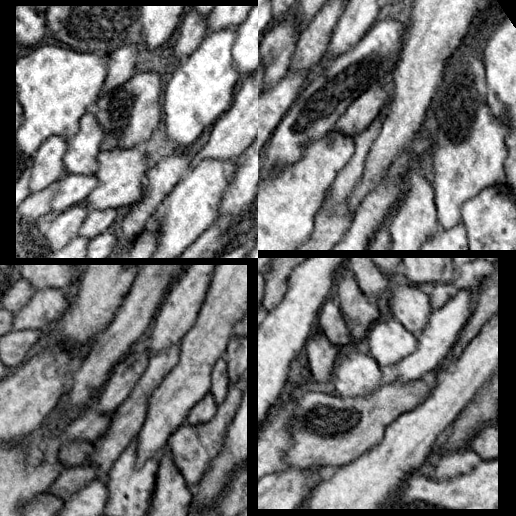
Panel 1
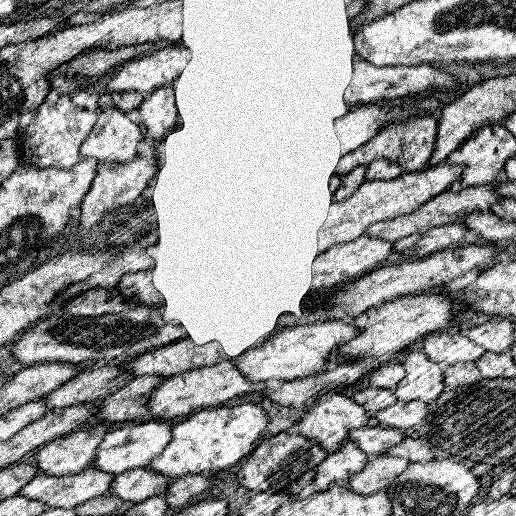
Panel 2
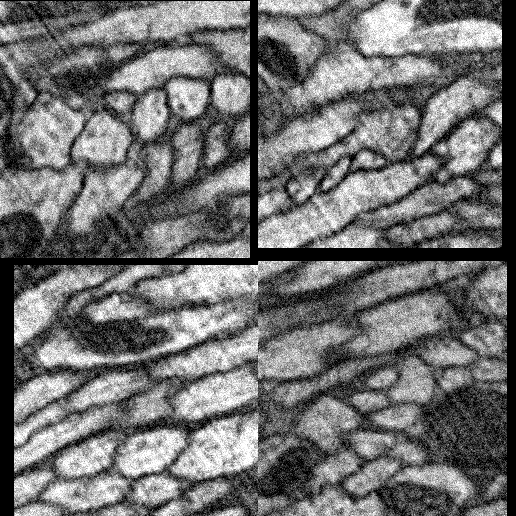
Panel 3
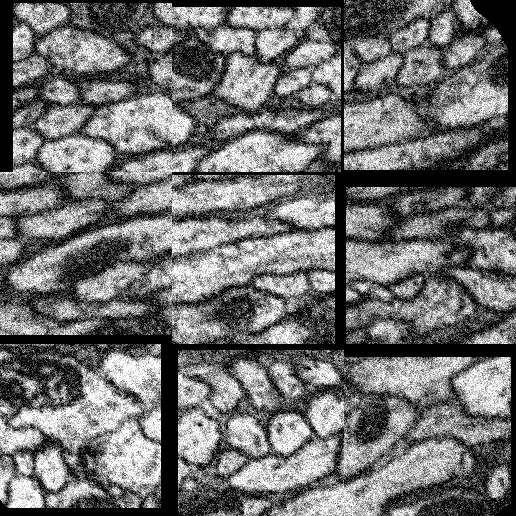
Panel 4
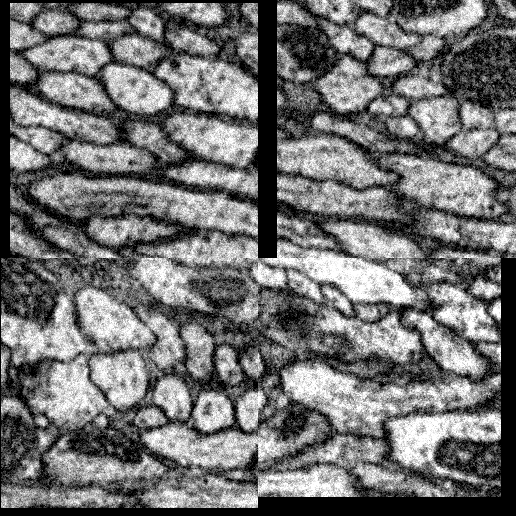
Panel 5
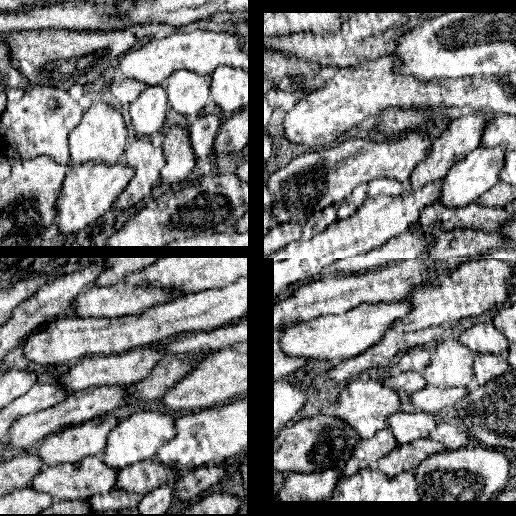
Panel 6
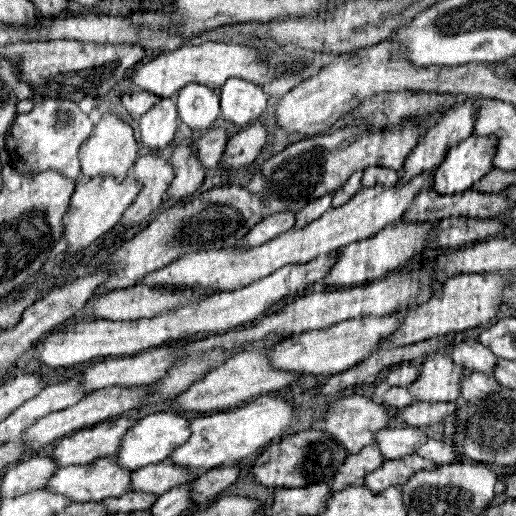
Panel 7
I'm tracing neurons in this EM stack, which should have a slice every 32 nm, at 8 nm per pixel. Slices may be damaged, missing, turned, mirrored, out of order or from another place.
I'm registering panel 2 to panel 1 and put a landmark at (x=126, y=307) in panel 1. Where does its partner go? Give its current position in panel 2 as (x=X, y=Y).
(x=379, y=298)

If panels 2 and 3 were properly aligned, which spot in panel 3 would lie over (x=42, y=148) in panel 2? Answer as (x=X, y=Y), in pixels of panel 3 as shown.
(x=33, y=148)

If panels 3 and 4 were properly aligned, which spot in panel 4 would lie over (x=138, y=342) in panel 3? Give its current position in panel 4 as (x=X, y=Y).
(x=103, y=247)

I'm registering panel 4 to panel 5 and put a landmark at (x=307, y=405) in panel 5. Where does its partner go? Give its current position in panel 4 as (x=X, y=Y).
(x=379, y=396)

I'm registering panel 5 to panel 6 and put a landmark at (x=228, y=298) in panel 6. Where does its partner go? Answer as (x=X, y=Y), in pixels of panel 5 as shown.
(x=244, y=221)

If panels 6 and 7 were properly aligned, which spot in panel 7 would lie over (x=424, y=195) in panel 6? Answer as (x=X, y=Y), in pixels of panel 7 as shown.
(x=419, y=182)

